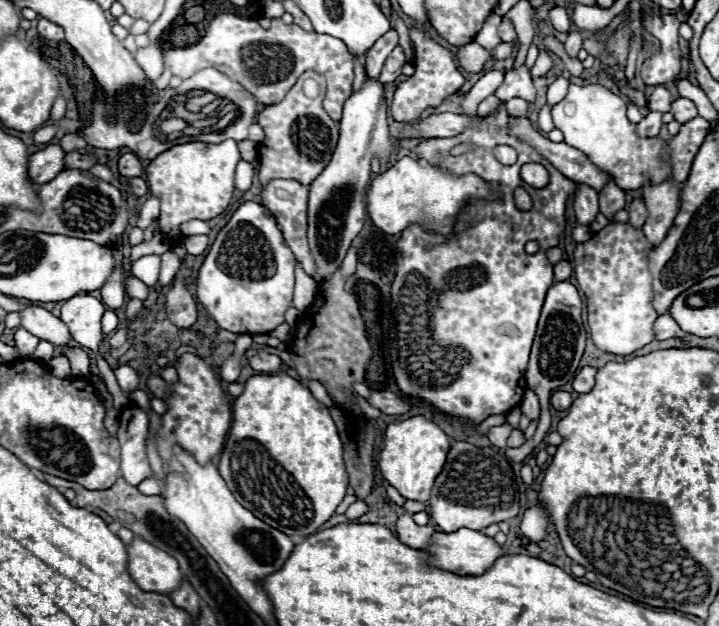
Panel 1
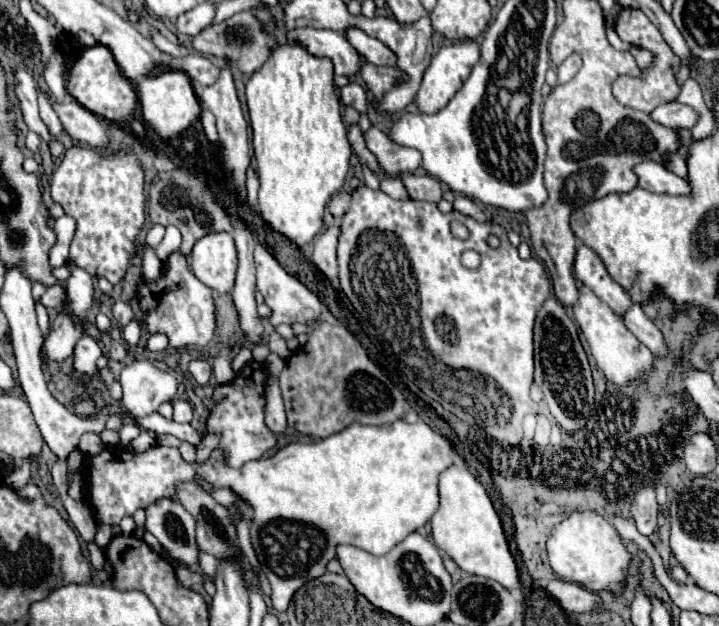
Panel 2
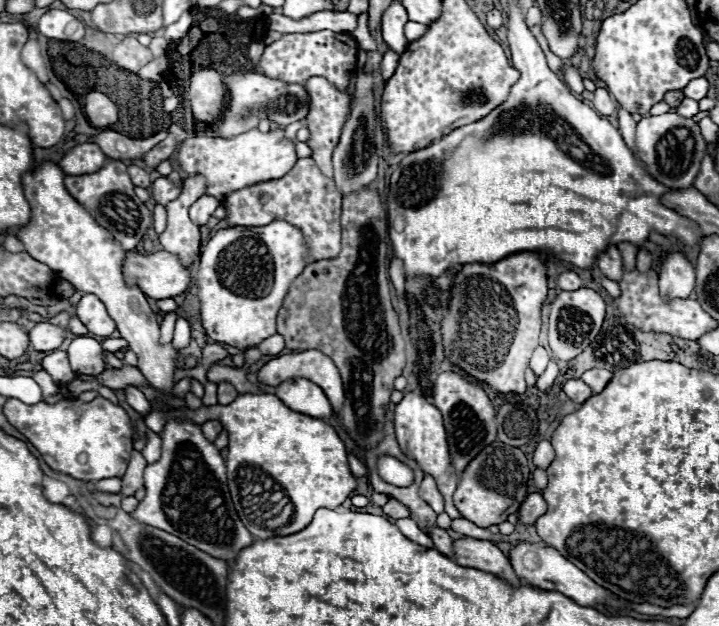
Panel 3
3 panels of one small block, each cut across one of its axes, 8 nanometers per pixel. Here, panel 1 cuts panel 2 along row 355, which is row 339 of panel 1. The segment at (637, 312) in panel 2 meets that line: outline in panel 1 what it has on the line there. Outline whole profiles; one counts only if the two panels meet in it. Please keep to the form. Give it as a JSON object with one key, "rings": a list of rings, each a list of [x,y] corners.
{"rings":[[[670,314],[658,316],[658,320],[654,322],[654,340],[668,340],[668,338],[684,338],[686,332],[682,332],[678,328],[678,324],[674,324],[674,320],[670,318]]]}

